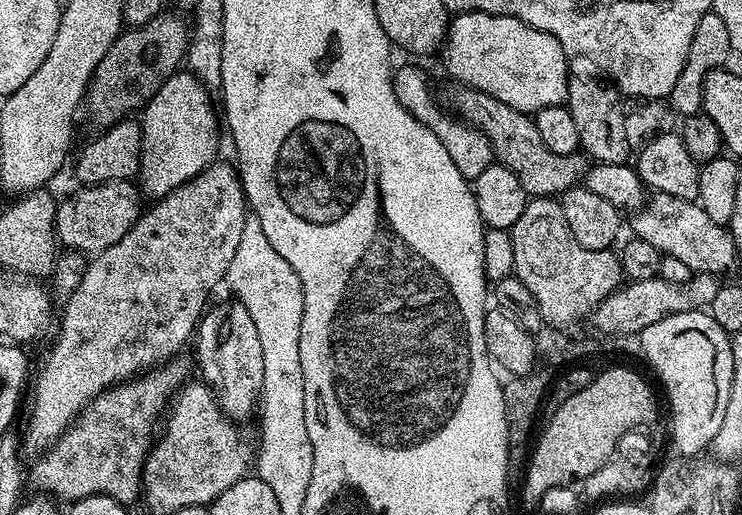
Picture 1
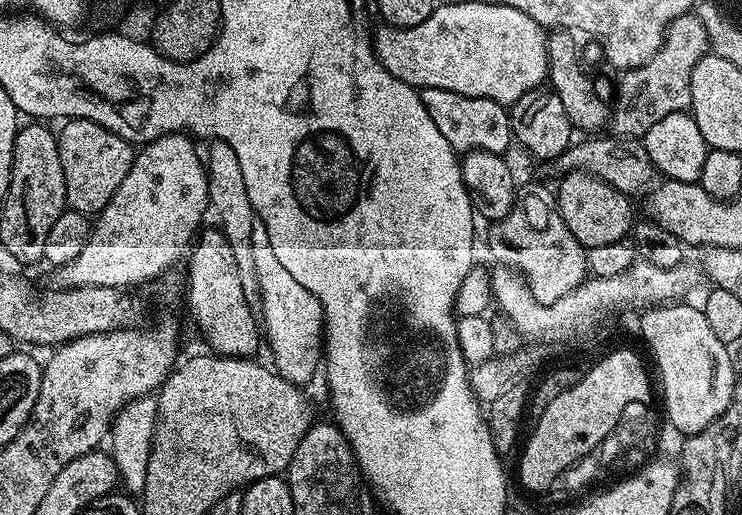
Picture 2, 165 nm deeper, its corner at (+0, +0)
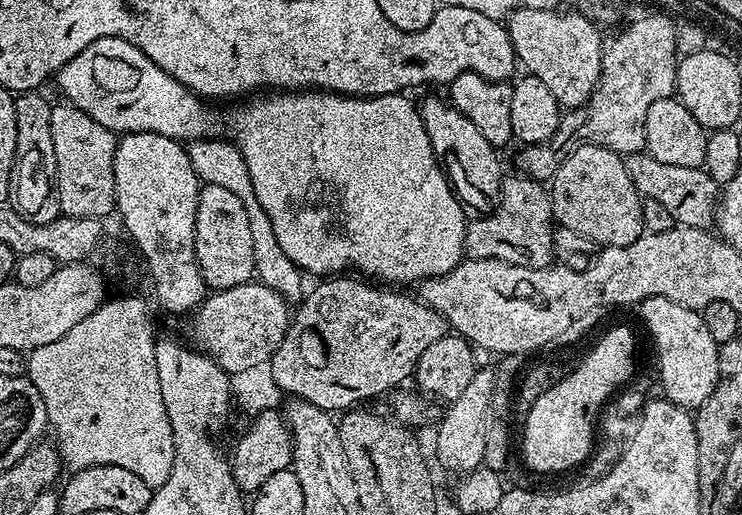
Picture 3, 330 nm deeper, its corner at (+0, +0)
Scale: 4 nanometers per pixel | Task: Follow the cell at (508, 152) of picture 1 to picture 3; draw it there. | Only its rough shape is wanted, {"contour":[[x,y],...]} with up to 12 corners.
{"contour":[[647,151],[626,160],[644,200],[677,225],[707,229],[718,186],[703,167],[666,166]]}

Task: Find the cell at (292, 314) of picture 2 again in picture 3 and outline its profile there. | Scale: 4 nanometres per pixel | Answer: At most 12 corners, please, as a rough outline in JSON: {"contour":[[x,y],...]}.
{"contour":[[231,139],[187,145],[204,184],[246,206],[259,283],[299,301],[301,270],[278,246],[246,158]]}

